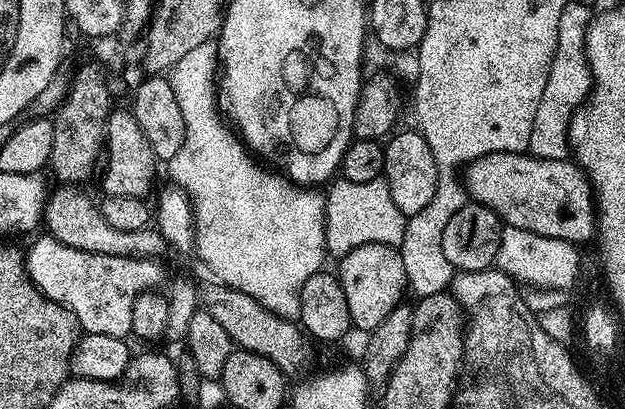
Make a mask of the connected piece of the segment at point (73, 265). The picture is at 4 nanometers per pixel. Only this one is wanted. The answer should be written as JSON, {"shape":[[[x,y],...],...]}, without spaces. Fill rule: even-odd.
{"shape":[[[41,234],[41,239],[32,243],[32,248],[26,251],[26,268],[28,278],[47,299],[62,305],[67,311],[72,312],[76,322],[79,323],[81,332],[93,335],[106,333],[106,337],[118,337],[127,340],[132,335],[130,313],[134,313],[134,303],[140,295],[151,292],[160,283],[164,271],[159,267],[156,259],[135,259],[134,257],[118,257],[117,255],[103,255],[102,253],[86,253],[75,251],[62,245],[51,235]]]}

